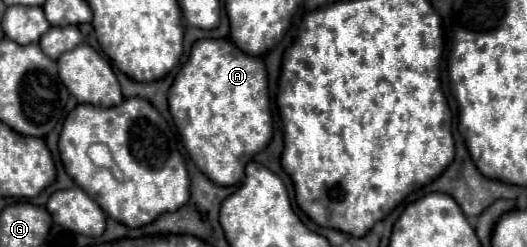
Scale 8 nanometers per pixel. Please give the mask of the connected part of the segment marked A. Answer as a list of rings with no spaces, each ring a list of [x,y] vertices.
[[[201,39],[193,45],[187,63],[179,69],[169,89],[169,111],[175,127],[181,133],[185,149],[195,165],[217,185],[235,185],[241,181],[247,161],[267,147],[271,141],[273,125],[269,111],[267,73],[263,59],[249,57],[227,39]]]

